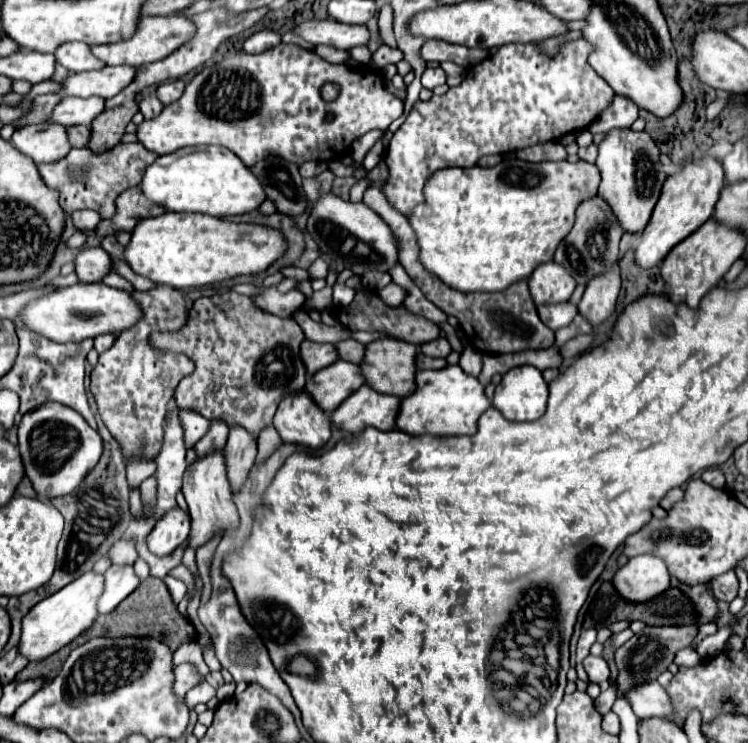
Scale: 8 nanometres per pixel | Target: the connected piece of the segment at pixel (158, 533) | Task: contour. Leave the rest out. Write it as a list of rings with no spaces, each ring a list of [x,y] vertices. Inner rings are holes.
[[[172,509],[172,513],[166,513],[158,525],[148,535],[148,549],[156,557],[170,555],[176,547],[184,543],[184,539],[190,533],[190,517],[182,509]]]

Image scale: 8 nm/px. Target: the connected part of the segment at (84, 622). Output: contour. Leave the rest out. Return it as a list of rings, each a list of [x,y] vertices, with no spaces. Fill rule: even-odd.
[[[88,571],[86,575],[68,583],[54,595],[36,603],[22,619],[18,653],[32,663],[32,661],[42,661],[54,655],[56,651],[60,651],[64,645],[68,645],[74,637],[78,637],[82,631],[86,631],[94,623],[94,619],[98,617],[96,601],[100,595],[102,595],[102,575]]]

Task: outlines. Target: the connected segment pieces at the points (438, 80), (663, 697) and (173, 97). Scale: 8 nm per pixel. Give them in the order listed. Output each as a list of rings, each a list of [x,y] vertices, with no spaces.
[[[438,67],[438,69],[426,69],[424,75],[422,75],[422,85],[426,89],[434,89],[436,85],[442,85],[446,83],[446,73]]]
[[[648,681],[644,685],[636,685],[626,693],[634,713],[640,717],[668,717],[674,713],[670,697],[666,689],[658,681]]]
[[[174,79],[174,81],[166,81],[166,83],[158,85],[156,95],[158,95],[158,99],[164,105],[168,105],[168,103],[178,101],[178,97],[182,95],[182,91],[184,91],[184,81],[182,79]]]

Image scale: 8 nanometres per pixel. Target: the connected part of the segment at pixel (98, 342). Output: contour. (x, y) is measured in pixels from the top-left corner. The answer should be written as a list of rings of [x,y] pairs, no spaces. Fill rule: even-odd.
[[[102,333],[102,335],[94,337],[94,349],[96,349],[98,353],[104,353],[106,349],[110,349],[112,343],[114,343],[114,335],[112,335],[112,333]]]

